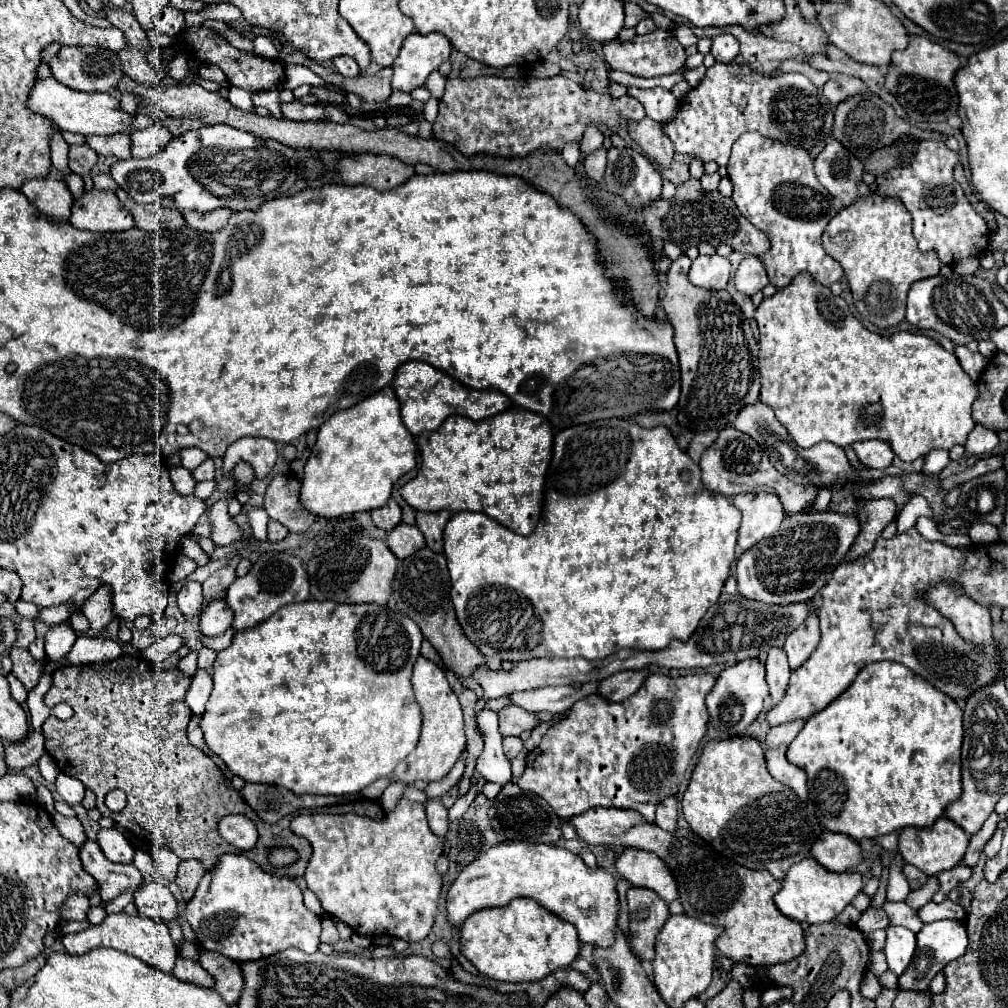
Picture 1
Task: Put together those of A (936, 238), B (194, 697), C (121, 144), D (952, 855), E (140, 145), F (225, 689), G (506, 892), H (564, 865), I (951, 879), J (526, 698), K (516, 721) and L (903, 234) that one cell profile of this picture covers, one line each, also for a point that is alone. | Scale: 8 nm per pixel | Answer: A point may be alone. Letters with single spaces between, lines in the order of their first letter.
A
B
C
D
E
F
G H
I
J
K
L

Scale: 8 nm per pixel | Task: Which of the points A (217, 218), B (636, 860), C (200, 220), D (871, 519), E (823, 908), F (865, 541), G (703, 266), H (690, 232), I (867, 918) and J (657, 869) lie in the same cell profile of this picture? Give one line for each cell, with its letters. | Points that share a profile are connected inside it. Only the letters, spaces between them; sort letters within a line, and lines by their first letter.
A C
B J
D F
E
G
H
I

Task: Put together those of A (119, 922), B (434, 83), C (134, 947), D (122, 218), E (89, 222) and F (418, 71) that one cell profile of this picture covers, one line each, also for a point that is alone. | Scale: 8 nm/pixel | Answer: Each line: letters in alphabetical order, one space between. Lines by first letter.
A C
B
D E
F

